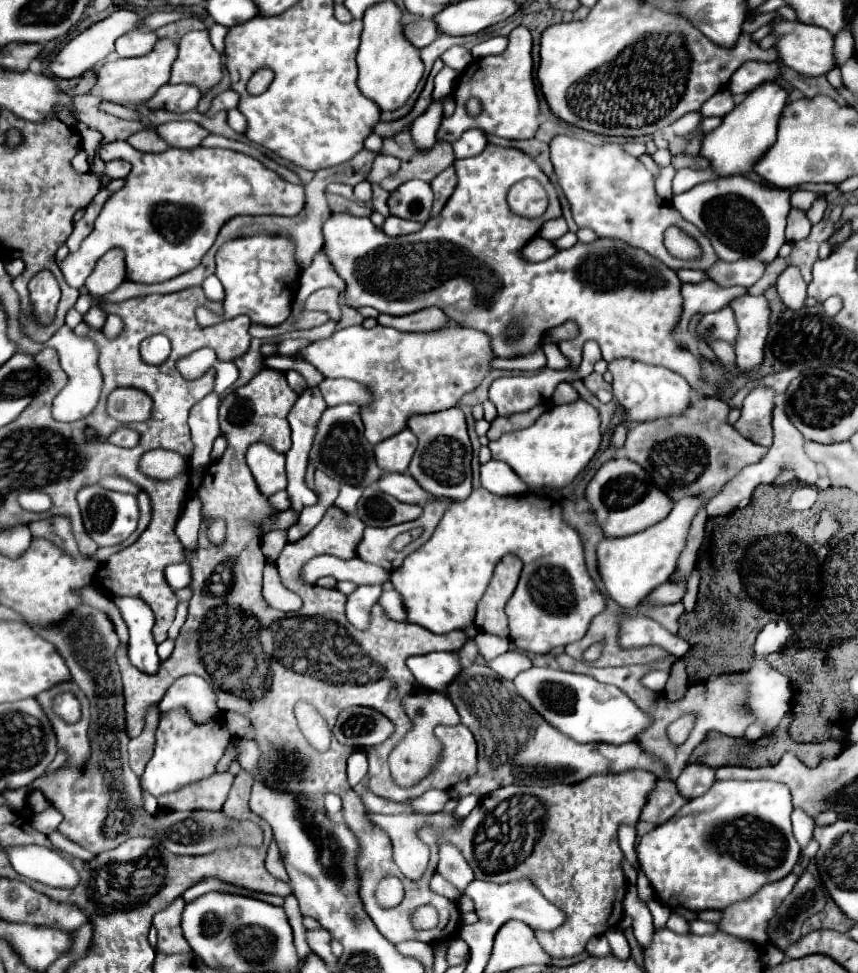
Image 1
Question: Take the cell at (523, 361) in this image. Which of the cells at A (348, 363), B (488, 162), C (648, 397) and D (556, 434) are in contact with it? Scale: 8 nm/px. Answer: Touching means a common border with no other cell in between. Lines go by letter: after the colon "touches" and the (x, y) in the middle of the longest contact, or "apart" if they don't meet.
A: touches (490, 362)
B: touches (517, 355)
C: apart
D: apart

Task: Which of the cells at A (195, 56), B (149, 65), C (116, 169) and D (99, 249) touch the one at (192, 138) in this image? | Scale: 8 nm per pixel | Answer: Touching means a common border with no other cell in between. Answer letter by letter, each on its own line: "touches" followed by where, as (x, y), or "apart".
A: apart
B: apart
C: apart
D: touches (183, 148)

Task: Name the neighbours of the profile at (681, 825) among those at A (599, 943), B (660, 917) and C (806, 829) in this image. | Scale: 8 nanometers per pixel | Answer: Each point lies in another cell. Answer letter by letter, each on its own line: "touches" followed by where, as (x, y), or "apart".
A: apart
B: touches (663, 905)
C: touches (792, 829)

